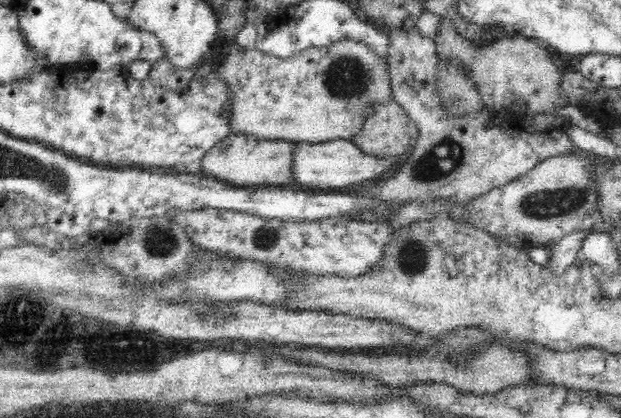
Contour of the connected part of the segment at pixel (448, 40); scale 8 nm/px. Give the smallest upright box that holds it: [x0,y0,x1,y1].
[434,18,570,119]

